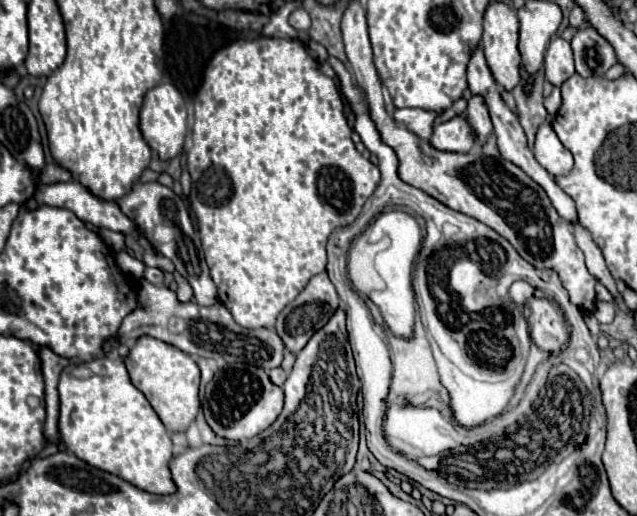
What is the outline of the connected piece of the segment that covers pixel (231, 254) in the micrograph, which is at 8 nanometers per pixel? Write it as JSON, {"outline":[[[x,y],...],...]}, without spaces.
{"outline":[[[260,36],[256,40],[234,40],[226,48],[218,50],[214,58],[208,62],[204,70],[202,86],[194,98],[194,124],[192,124],[192,146],[186,150],[188,154],[188,172],[192,176],[192,192],[190,204],[196,216],[202,248],[206,254],[206,262],[210,266],[210,276],[218,288],[220,302],[232,312],[236,322],[244,328],[274,328],[276,316],[282,312],[286,304],[290,304],[300,290],[308,284],[308,280],[320,274],[326,268],[326,240],[330,232],[338,226],[352,224],[364,202],[372,196],[372,192],[380,184],[380,172],[366,160],[352,142],[352,128],[344,116],[344,102],[336,82],[324,76],[318,68],[318,62],[308,54],[306,46],[300,40],[290,38],[266,38]]]}

